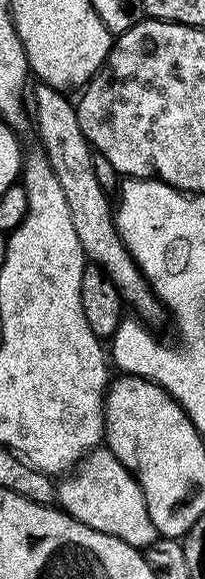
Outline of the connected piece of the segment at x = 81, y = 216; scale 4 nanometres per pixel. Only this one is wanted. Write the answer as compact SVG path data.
M37 86L37 91L30 95L30 107L34 112L34 131L40 138L39 146L44 156L50 161L50 169L54 169L54 177L58 177L58 185L62 185L62 194L66 196L66 205L70 208L70 218L74 224L74 233L78 233L78 241L82 245L85 256L107 275L108 280L120 291L120 298L129 308L132 307L141 320L149 321L162 311L160 298L152 291L152 286L140 271L140 267L132 259L132 254L120 239L114 220L114 207L108 199L109 192L98 183L94 173L91 155L92 146L82 133L82 125L78 125L76 103L65 92L56 91L53 87Z

